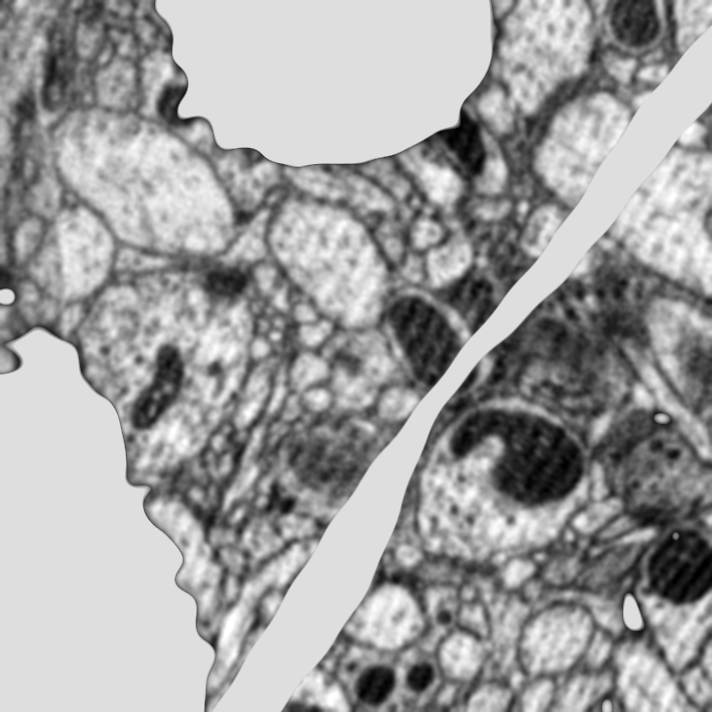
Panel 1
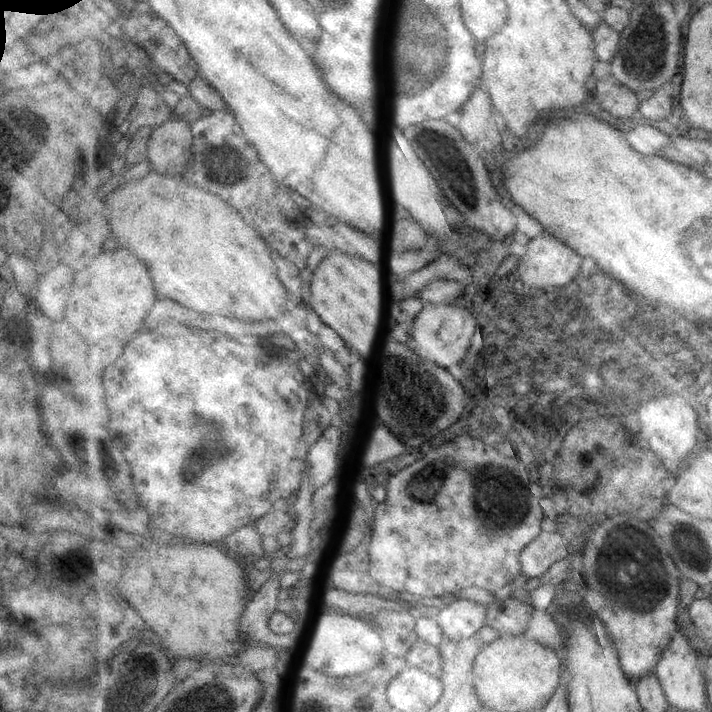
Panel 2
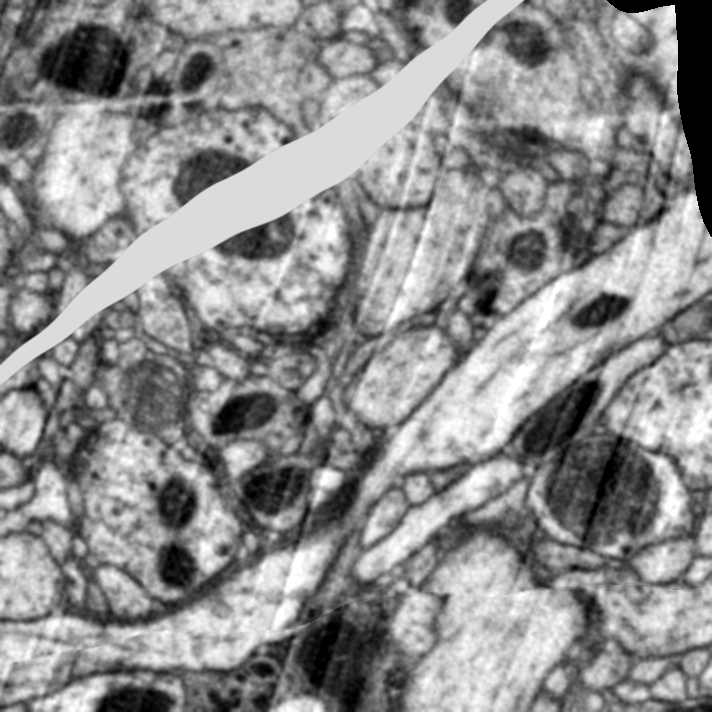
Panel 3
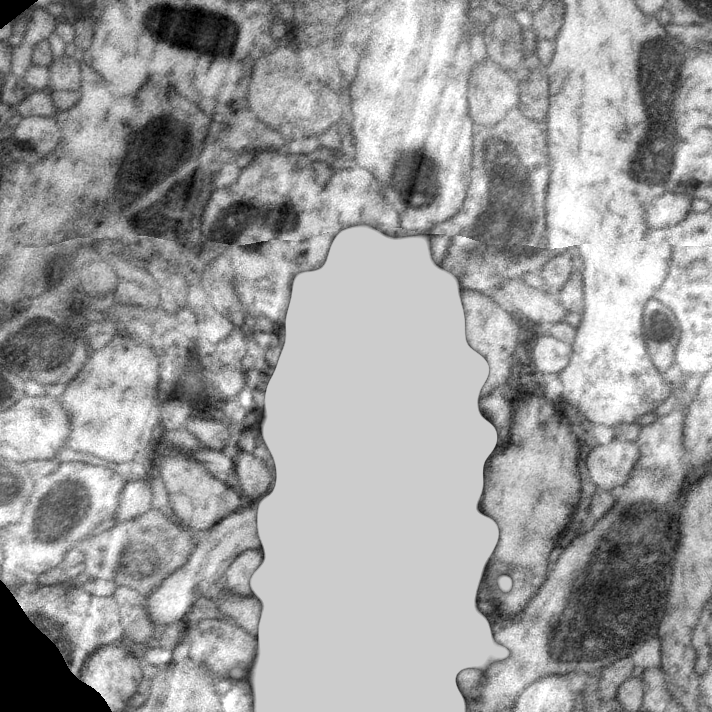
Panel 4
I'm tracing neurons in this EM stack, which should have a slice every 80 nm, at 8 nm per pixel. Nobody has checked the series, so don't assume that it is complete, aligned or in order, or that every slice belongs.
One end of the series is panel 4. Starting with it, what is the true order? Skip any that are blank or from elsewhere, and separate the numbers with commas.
4, 1, 2, 3

